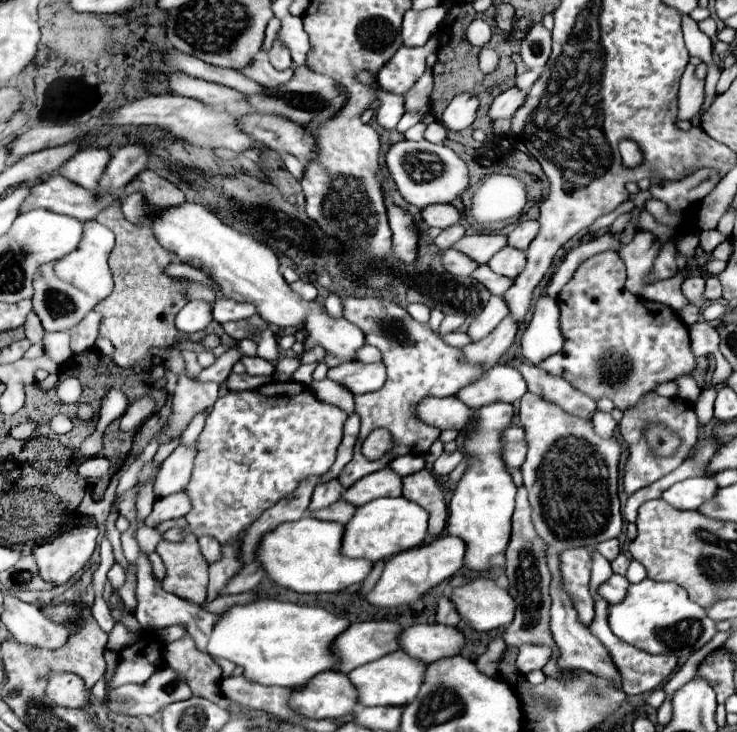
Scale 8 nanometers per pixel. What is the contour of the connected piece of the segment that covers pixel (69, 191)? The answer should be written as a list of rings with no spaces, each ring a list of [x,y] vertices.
[[[53,175],[29,189],[29,197],[25,197],[21,203],[21,213],[33,209],[49,209],[53,213],[85,221],[93,219],[103,209],[103,205],[103,201],[97,201],[97,197],[89,195],[85,189],[77,187],[61,175]]]

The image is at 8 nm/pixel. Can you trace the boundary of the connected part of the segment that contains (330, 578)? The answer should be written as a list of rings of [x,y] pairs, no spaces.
[[[303,517],[293,523],[281,523],[277,529],[273,529],[273,531],[265,533],[265,537],[261,537],[261,545],[257,547],[255,561],[261,561],[261,567],[267,571],[267,577],[279,587],[285,587],[285,589],[291,589],[297,593],[337,593],[355,583],[361,583],[373,567],[373,563],[367,559],[341,557],[339,555],[341,537],[343,537],[343,525],[339,525],[339,523],[319,521],[319,519],[311,519],[311,517],[307,517],[307,519]]]

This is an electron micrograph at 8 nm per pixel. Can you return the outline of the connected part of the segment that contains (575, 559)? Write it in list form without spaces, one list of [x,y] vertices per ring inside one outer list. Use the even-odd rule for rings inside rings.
[[[567,549],[561,553],[561,573],[563,573],[563,589],[575,603],[579,619],[585,625],[593,621],[593,595],[589,593],[591,581],[591,555],[587,549]]]

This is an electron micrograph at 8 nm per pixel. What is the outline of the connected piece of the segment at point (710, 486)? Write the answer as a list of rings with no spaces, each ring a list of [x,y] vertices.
[[[693,477],[675,483],[661,495],[661,499],[667,501],[671,507],[685,511],[685,509],[697,509],[703,501],[713,497],[715,491],[717,483],[713,481],[713,477]]]

